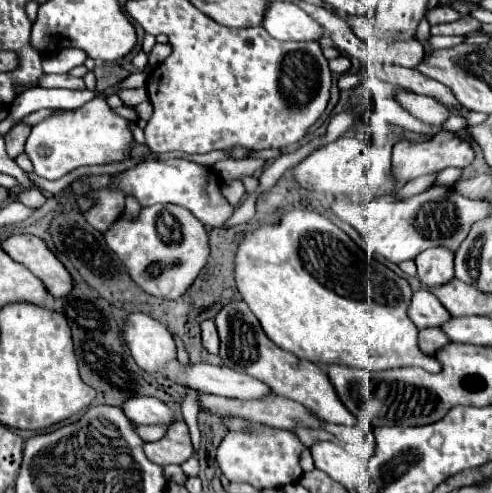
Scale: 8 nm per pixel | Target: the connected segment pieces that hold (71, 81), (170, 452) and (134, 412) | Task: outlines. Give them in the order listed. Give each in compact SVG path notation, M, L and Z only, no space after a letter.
M42 75L40 77L42 87L68 87L68 89L86 89L82 79L70 77L70 75Z
M176 421L168 427L166 435L156 443L146 443L144 453L152 463L158 465L182 465L194 455L194 445L190 441L190 431L184 421Z
M132 397L122 409L138 425L168 425L176 419L174 409L156 397Z

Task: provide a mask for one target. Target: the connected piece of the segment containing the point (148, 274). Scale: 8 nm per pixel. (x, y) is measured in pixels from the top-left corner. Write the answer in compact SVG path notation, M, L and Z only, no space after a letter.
M150 205L142 207L136 217L120 215L104 231L104 241L146 293L166 299L178 299L210 257L206 227L188 209L180 209L180 205Z

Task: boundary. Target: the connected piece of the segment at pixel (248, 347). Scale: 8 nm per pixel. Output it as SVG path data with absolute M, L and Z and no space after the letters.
M242 299L230 301L228 305L224 305L224 309L220 309L214 321L220 335L220 359L224 361L226 367L264 381L276 395L302 403L326 423L342 423L342 425L356 423L356 417L352 417L352 413L348 413L340 397L336 397L336 391L332 389L332 381L328 381L328 375L318 365L310 361L300 361L292 353L278 349L278 345L274 345L266 337L262 325L258 323L256 315L248 309L246 301Z

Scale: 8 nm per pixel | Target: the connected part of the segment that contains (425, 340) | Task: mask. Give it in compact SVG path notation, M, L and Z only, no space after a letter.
M424 329L418 335L420 339L420 349L428 355L436 355L436 351L440 351L444 345L450 343L448 335L442 329Z

